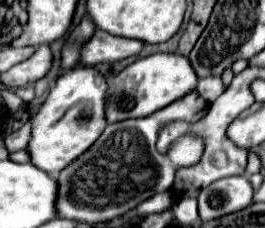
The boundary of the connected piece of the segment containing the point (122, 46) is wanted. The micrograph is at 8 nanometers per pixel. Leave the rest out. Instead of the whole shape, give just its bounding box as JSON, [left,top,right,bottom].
[80,30,142,66]

